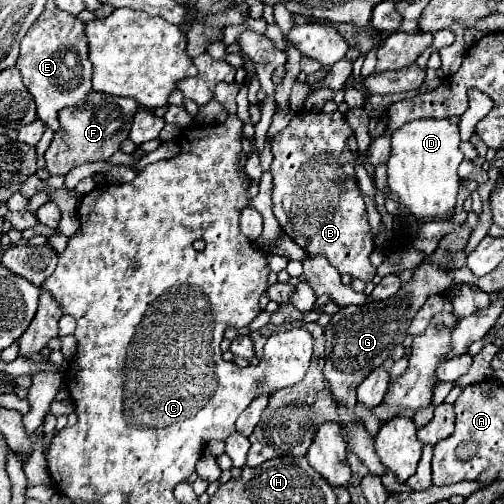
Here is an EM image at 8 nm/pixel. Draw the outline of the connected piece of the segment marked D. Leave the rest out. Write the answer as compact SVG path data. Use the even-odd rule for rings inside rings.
M418 119L392 133L392 153L388 159L388 185L398 193L400 203L420 221L448 221L456 207L458 165L464 159L458 149L458 125L450 119Z

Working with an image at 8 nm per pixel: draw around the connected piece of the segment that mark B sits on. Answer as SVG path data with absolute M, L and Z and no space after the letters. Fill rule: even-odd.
M310 113L306 117L294 117L288 127L274 135L272 141L272 177L274 177L274 189L272 189L272 205L274 215L278 223L282 225L284 233L298 243L308 255L326 257L340 273L350 273L352 277L358 277L362 281L372 281L376 275L376 269L370 265L370 253L374 251L374 241L368 225L368 213L366 203L360 193L358 181L356 181L356 157L360 157L360 151L352 151L348 141L354 137L352 127L348 125L346 117L342 113Z

